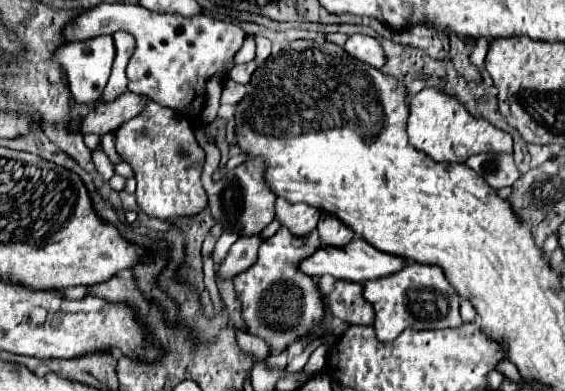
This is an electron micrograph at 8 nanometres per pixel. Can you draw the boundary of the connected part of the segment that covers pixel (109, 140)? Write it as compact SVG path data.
M114 132L105 134L101 140L101 143L103 151L113 164L122 162L121 157L119 157L119 154L116 152Z

